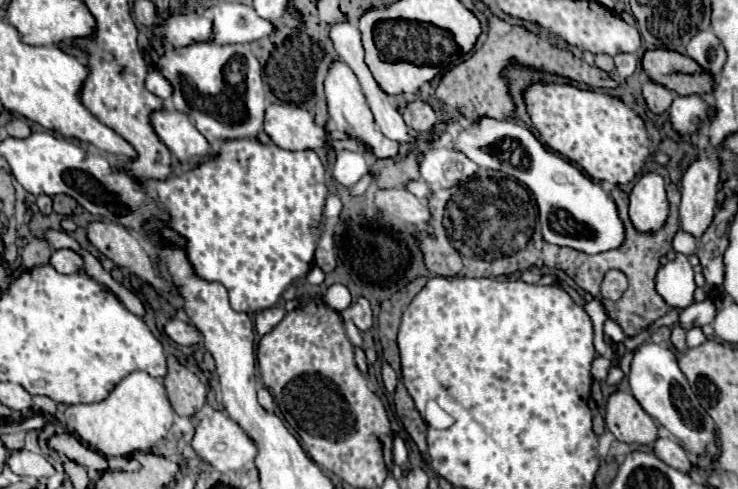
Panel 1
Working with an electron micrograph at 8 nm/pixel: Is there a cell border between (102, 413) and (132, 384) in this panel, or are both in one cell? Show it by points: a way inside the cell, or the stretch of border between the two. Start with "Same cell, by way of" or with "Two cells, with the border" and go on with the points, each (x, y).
Same cell, by way of (106, 413)

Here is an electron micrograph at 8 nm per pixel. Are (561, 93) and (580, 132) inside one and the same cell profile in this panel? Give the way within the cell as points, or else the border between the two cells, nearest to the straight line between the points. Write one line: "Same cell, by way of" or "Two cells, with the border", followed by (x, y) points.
Same cell, by way of (578, 130)

